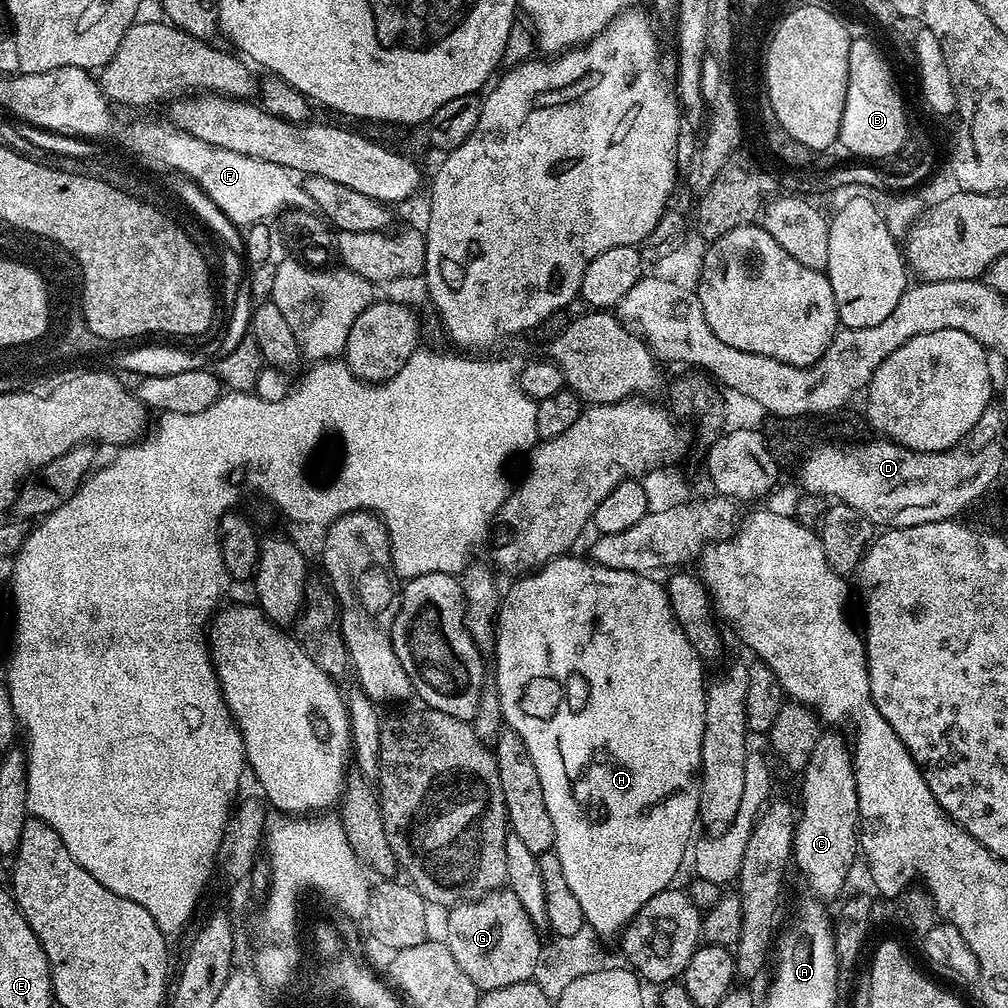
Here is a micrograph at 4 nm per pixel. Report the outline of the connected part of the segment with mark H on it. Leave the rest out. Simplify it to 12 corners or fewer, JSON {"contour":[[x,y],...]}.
{"contour":[[556,556],[495,620],[585,925],[700,814],[705,661],[651,575]]}

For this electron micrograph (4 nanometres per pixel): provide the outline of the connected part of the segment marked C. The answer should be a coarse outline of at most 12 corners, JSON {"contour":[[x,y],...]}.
{"contour":[[820,735],[800,784],[794,868],[828,900],[858,860],[856,770]]}

